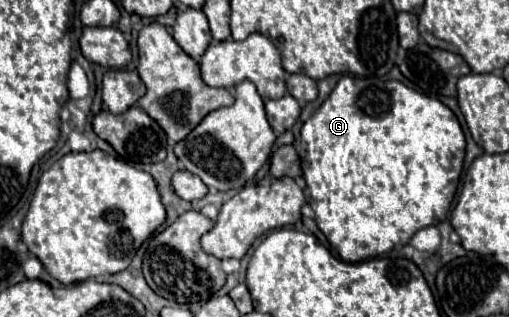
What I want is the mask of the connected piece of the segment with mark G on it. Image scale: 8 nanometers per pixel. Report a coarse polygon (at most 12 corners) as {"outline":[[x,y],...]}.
{"outline":[[340,78],[302,126],[346,262],[442,222],[464,132],[398,80]]}

